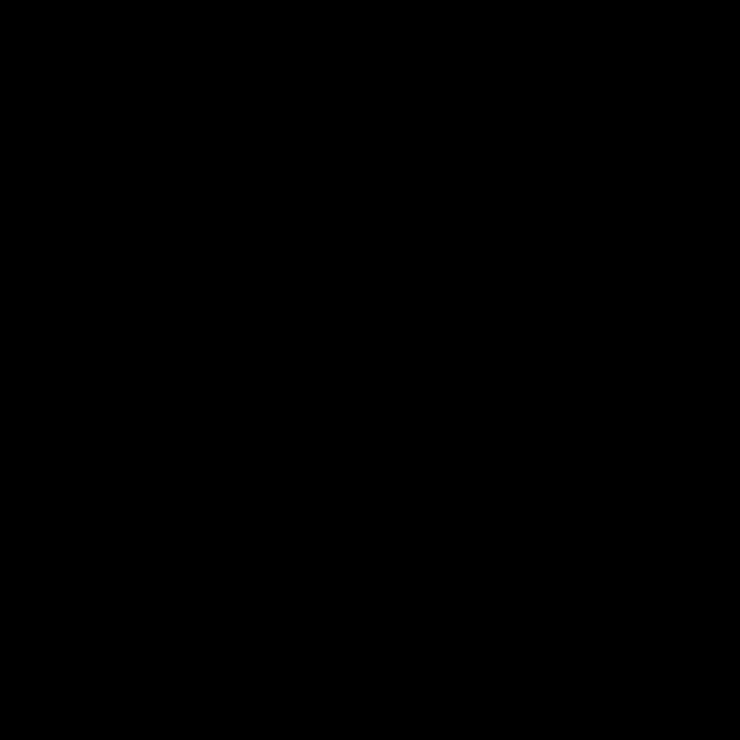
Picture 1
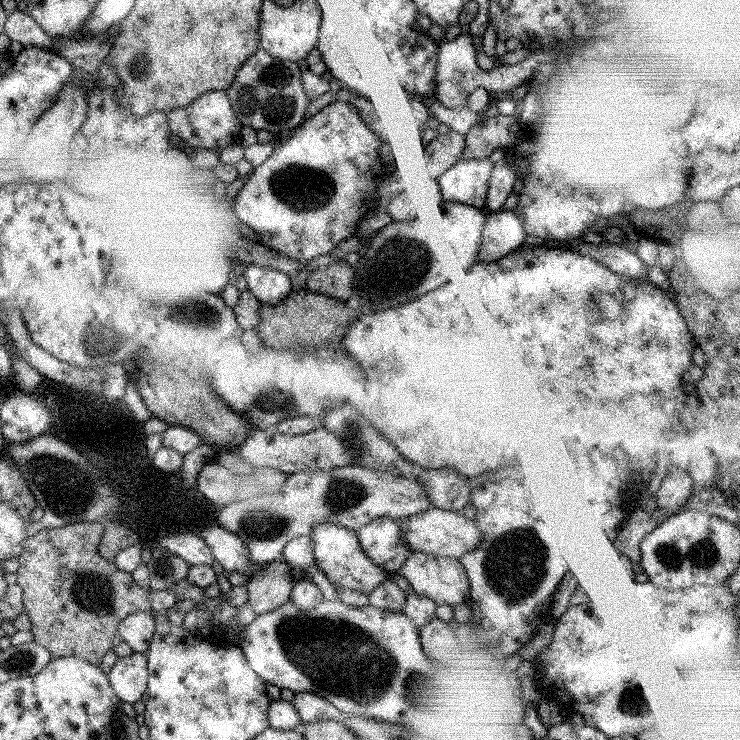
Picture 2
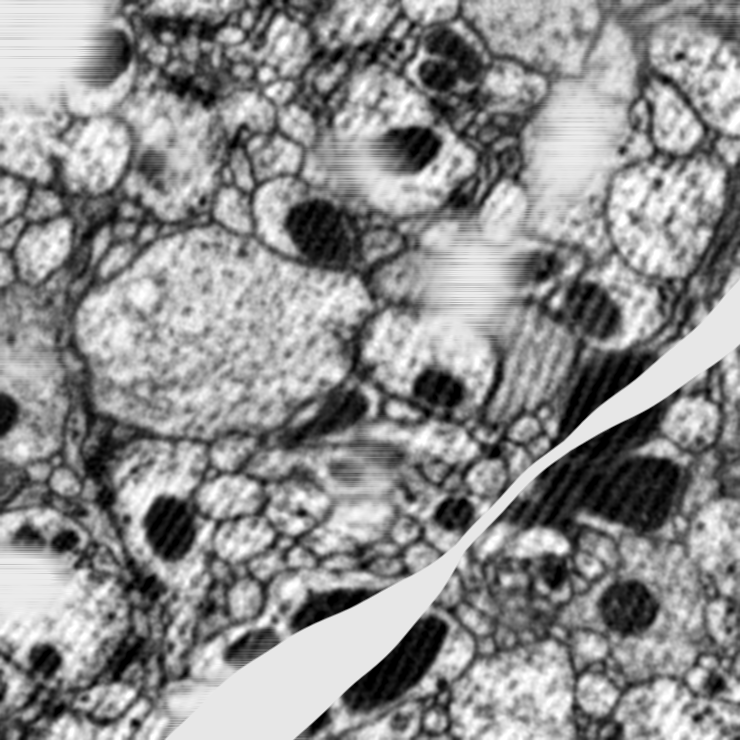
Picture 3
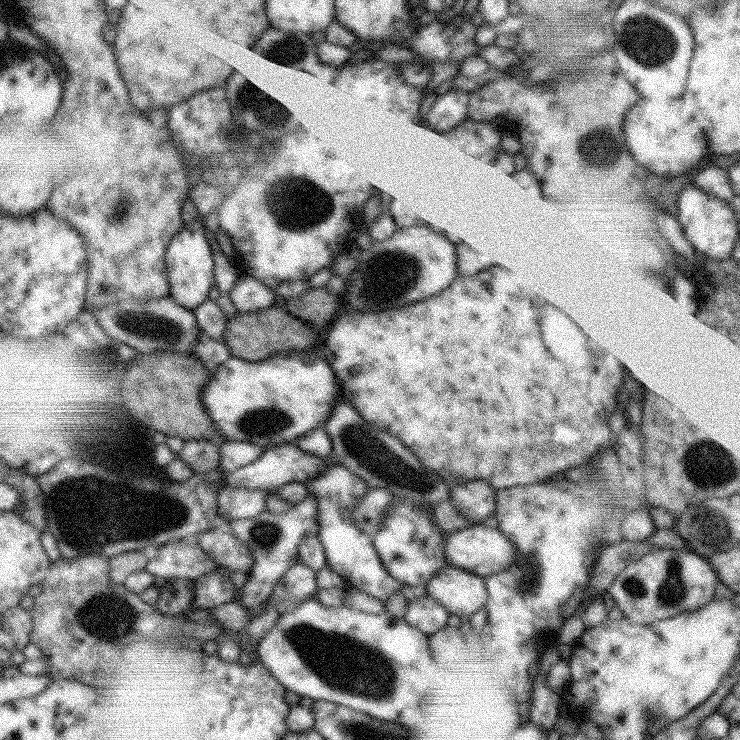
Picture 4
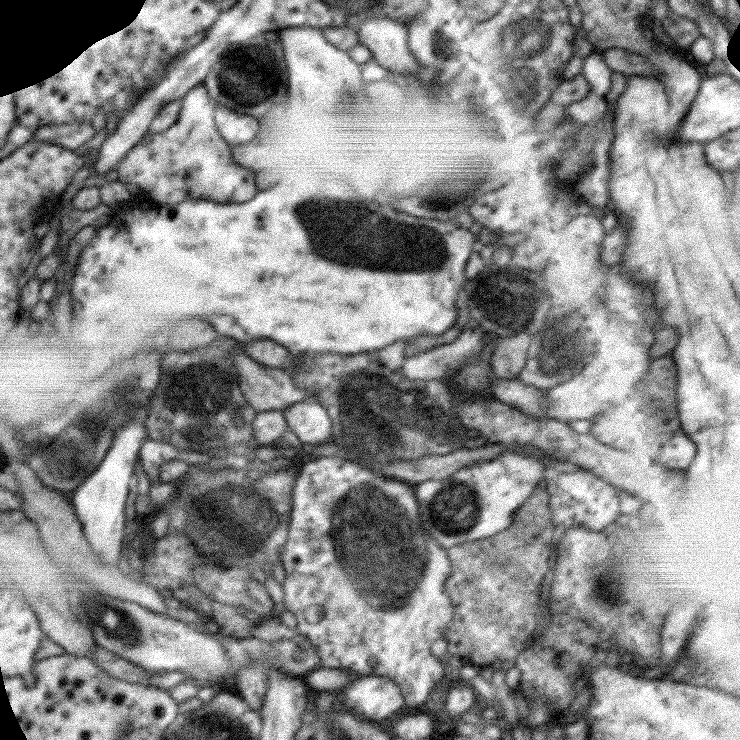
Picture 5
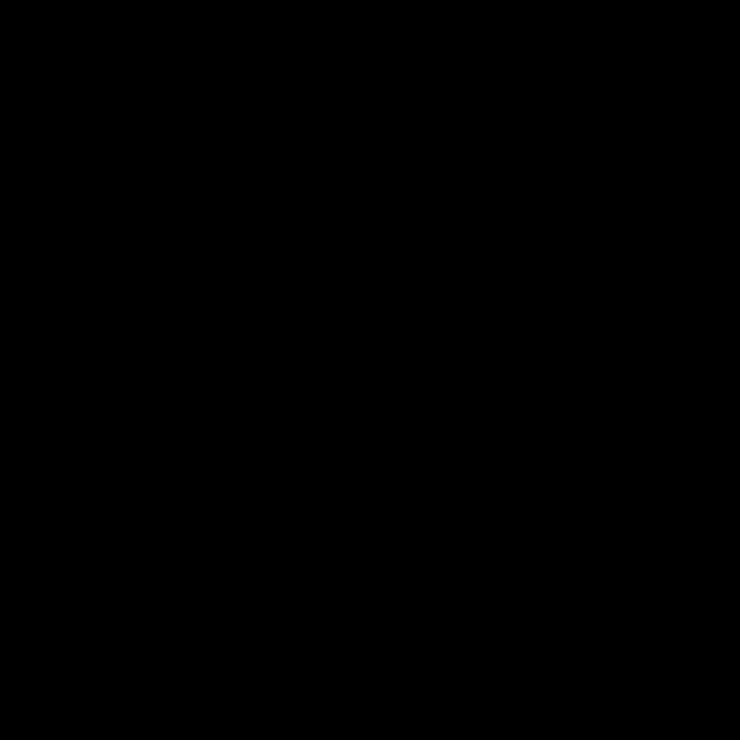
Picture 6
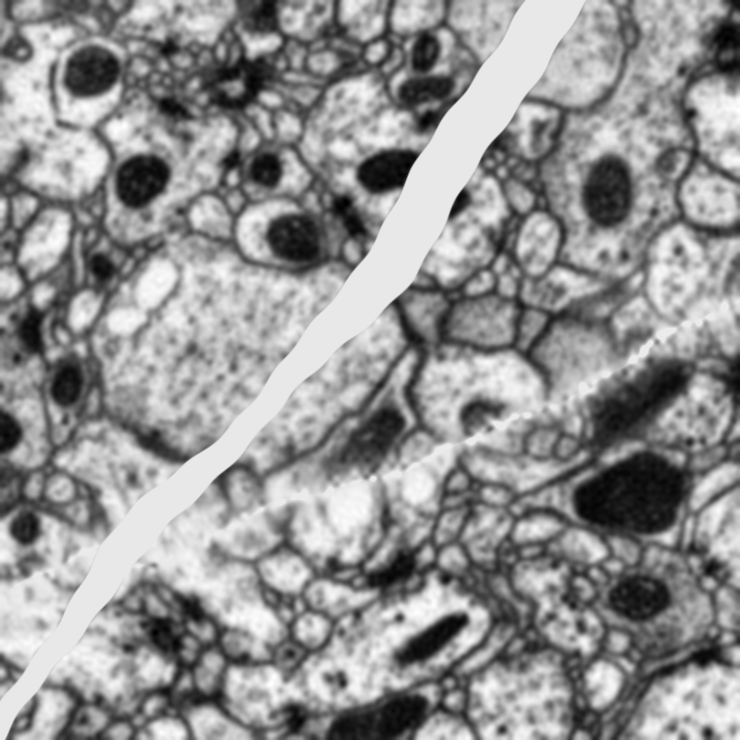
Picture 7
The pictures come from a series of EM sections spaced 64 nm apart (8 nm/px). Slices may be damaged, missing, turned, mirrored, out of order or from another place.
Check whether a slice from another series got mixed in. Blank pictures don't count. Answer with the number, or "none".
5

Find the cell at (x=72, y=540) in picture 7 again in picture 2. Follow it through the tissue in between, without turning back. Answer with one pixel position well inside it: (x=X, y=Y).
(x=694, y=549)

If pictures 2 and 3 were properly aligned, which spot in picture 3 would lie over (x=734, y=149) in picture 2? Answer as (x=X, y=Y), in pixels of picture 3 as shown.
(x=22, y=138)

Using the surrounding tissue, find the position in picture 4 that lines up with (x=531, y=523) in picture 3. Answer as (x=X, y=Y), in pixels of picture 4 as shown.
(x=194, y=542)

